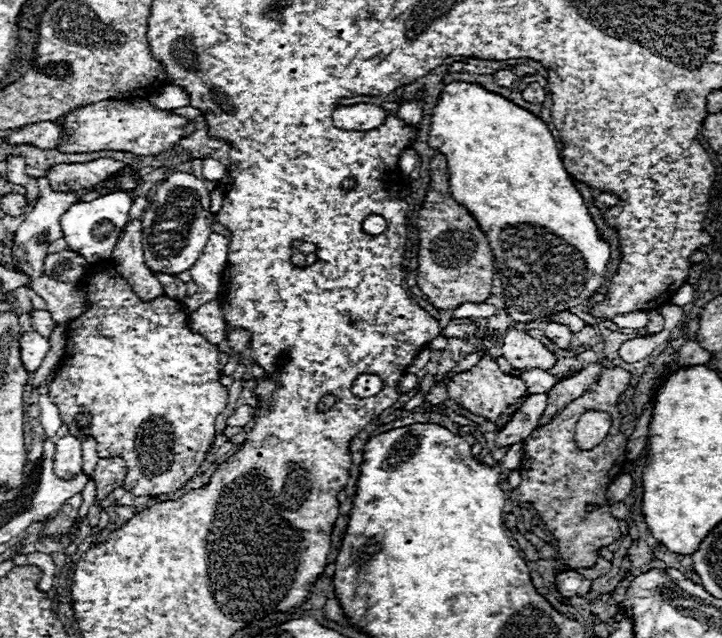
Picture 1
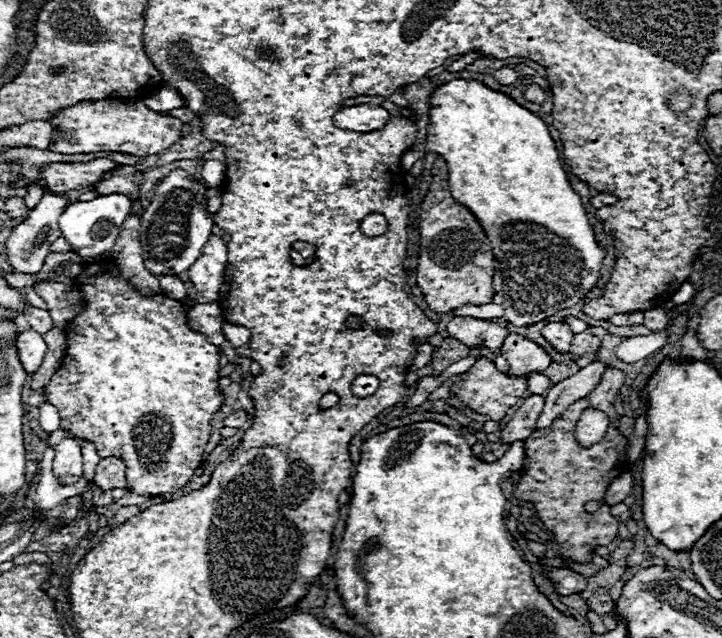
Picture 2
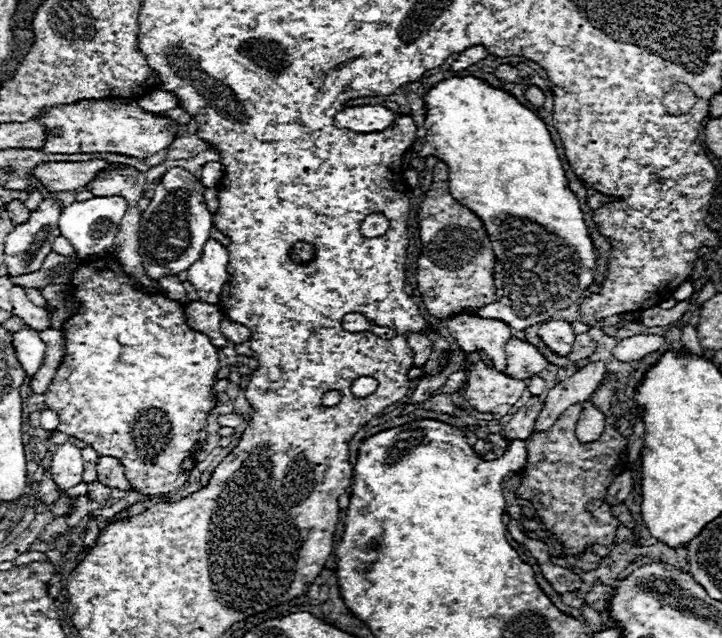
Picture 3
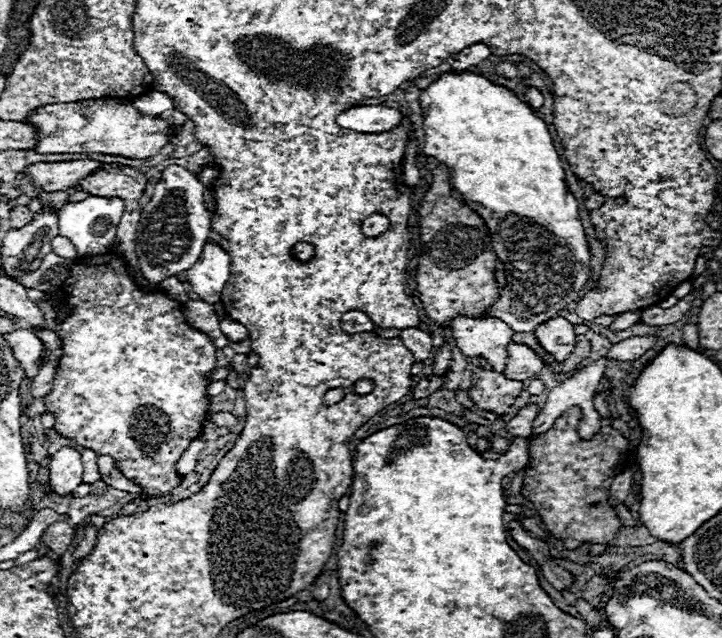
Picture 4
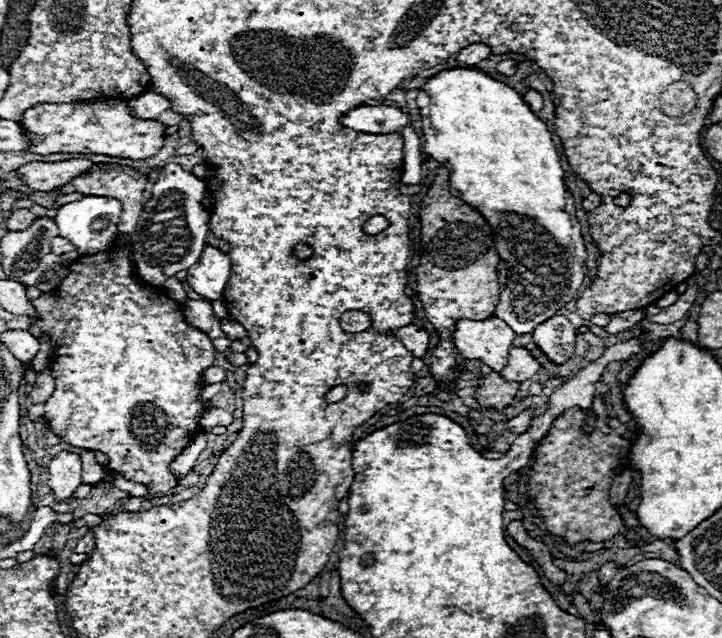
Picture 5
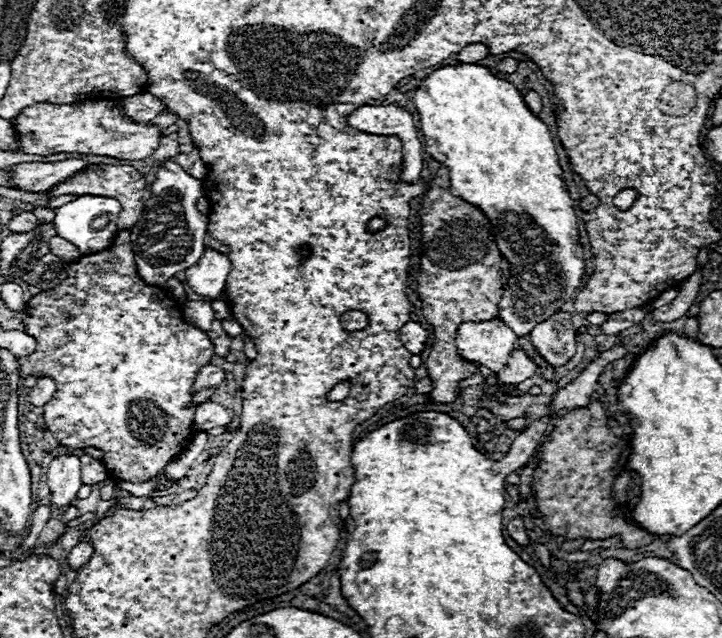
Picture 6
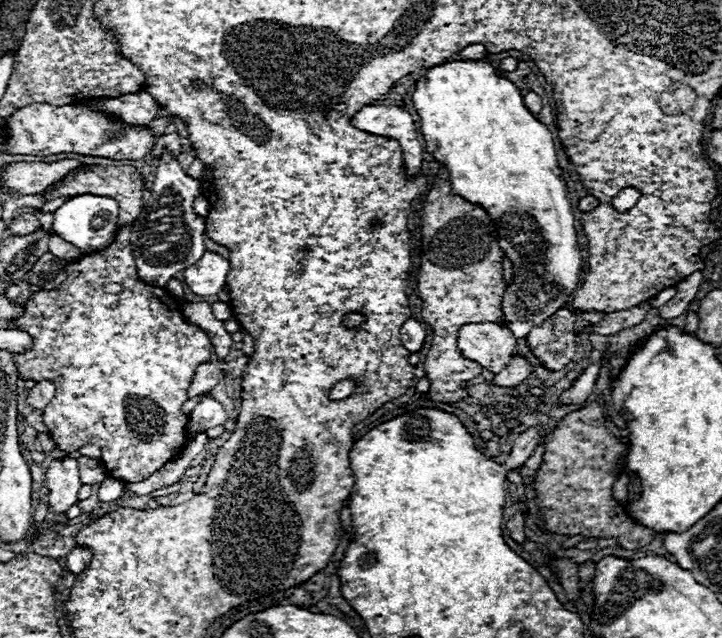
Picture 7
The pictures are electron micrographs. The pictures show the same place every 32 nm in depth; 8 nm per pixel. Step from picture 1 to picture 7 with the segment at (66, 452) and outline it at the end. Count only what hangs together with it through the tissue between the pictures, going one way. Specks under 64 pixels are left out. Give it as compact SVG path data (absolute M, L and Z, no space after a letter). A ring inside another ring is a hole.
M58 458L46 472L48 506L52 514L66 514L70 506L78 502L78 490L82 486L78 474L78 462L74 458Z

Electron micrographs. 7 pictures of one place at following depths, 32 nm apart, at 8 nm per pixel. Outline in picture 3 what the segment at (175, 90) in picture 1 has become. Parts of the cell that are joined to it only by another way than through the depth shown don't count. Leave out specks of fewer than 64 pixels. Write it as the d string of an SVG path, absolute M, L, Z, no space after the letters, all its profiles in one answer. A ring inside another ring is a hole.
M154 90L148 96L138 98L136 104L140 108L144 108L144 112L152 112L152 114L162 114L162 112L172 110L172 108L178 106L176 98L170 92L164 92L164 90Z

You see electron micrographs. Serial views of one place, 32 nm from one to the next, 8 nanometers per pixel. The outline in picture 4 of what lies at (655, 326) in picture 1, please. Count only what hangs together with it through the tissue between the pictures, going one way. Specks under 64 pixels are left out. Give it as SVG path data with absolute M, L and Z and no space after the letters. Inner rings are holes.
M692 290L688 296L680 298L672 308L658 308L658 306L652 306L652 308L644 308L642 312L642 322L650 324L650 326L666 326L666 324L674 324L678 322L680 318L684 318L684 314L692 308L692 300L696 296L696 290Z

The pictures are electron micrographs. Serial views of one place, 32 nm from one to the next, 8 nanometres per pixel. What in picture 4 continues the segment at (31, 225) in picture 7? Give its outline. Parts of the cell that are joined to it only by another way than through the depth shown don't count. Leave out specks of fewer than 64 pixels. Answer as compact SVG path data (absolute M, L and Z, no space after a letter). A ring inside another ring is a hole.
M16 206L10 210L10 228L24 228L32 222L32 212L26 206Z

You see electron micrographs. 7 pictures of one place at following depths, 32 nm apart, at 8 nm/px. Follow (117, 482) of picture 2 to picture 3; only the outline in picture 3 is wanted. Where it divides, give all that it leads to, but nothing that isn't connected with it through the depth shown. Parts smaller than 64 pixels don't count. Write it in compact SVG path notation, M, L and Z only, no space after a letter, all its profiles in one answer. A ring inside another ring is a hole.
M100 456L100 460L98 460L98 480L102 484L106 484L108 488L118 488L118 490L134 492L132 484L124 476L124 468L112 456Z

